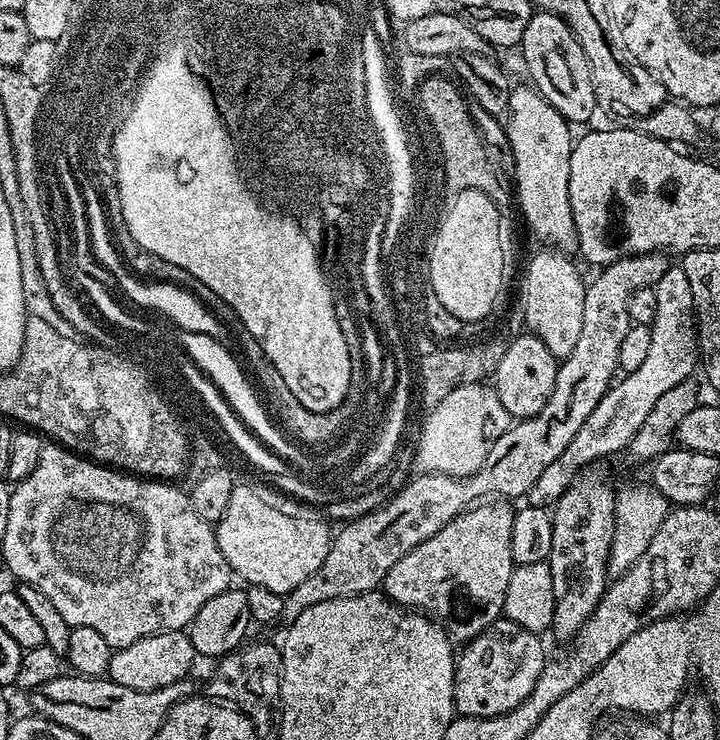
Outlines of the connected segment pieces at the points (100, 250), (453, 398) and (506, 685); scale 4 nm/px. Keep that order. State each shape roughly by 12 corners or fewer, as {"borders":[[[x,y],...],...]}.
{"borders":[[[84,180],[81,194],[90,252],[138,307],[180,332],[224,336],[207,306],[177,284],[149,282],[122,263],[104,232],[100,200]],[[458,386],[420,428],[425,473],[484,467],[514,420],[495,387]],[[495,620],[456,656],[461,717],[522,703],[544,669],[537,633]]]}

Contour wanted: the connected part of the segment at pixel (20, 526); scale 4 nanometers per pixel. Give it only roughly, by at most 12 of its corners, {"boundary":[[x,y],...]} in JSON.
{"boundary":[[44,446],[2,542],[113,650],[234,573],[185,489]]}

